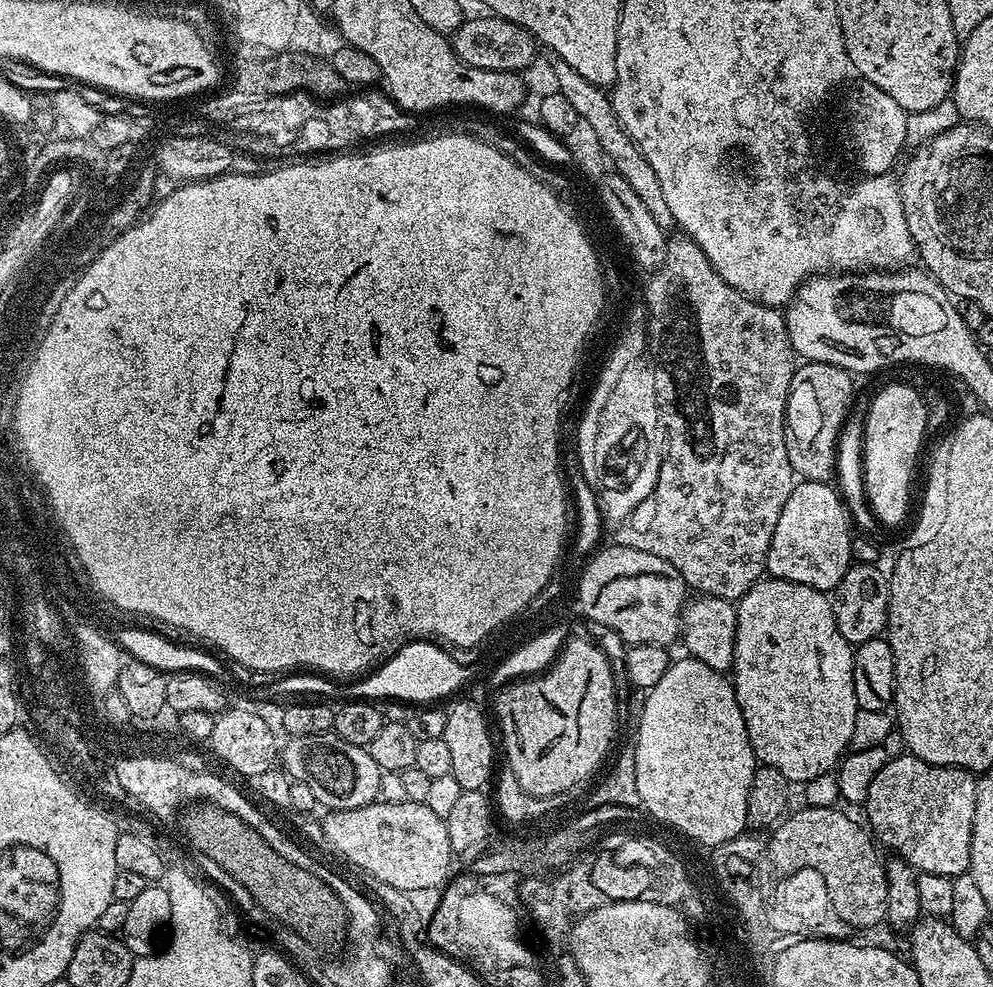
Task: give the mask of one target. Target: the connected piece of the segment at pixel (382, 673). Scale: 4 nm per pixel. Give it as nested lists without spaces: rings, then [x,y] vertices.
[[[409,641],[385,659],[368,678],[350,686],[333,685],[333,699],[378,700],[396,698],[408,704],[428,704],[438,698],[451,697],[470,676],[469,670],[441,645],[431,641]]]

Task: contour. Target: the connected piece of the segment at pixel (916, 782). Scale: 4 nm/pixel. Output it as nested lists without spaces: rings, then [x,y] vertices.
[[[911,754],[888,759],[882,770],[874,775],[862,805],[862,811],[868,815],[867,827],[881,845],[884,843],[892,854],[905,860],[917,873],[942,874],[953,878],[961,876],[972,867],[970,854],[976,809],[976,781],[977,777],[965,768],[947,768],[922,762]]]

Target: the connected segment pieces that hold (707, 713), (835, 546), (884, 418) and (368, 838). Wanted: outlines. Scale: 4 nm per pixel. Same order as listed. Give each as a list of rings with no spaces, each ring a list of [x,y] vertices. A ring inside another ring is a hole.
[[[683,658],[684,660],[673,659],[668,665],[666,674],[658,682],[658,686],[647,689],[648,697],[640,716],[636,728],[636,765],[638,766],[638,794],[642,808],[649,812],[656,820],[661,820],[664,824],[669,824],[672,828],[677,828],[684,836],[689,836],[692,840],[697,840],[700,844],[710,844],[717,846],[730,842],[739,836],[749,827],[748,819],[748,799],[750,798],[751,783],[754,782],[754,774],[758,767],[758,761],[754,750],[750,746],[750,738],[746,734],[746,722],[742,718],[742,710],[738,706],[736,692],[732,689],[731,679],[725,673],[714,670],[706,666],[706,662]]]
[[[804,480],[786,498],[774,538],[768,551],[767,575],[773,580],[798,582],[825,594],[842,582],[846,570],[852,567],[854,525],[839,491],[823,480]]]
[[[888,384],[876,397],[871,397],[864,421],[864,484],[868,505],[877,521],[884,524],[900,524],[908,516],[912,504],[912,475],[916,472],[916,459],[924,436],[929,435],[928,406],[923,395],[919,396],[908,384]]]
[[[403,800],[401,804],[386,804],[373,802],[355,808],[354,810],[342,810],[337,808],[338,816],[328,819],[328,839],[340,848],[345,855],[363,865],[369,873],[375,873],[385,882],[385,889],[391,890],[396,886],[405,888],[420,888],[421,885],[436,884],[444,876],[448,862],[448,849],[450,834],[446,834],[446,822],[430,810],[425,804],[415,804],[413,800]]]

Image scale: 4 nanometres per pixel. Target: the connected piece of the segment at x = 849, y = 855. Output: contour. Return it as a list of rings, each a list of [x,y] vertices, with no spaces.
[[[827,806],[823,811],[804,812],[803,815],[796,816],[791,823],[784,824],[783,831],[776,836],[775,843],[772,844],[772,853],[776,853],[776,860],[779,860],[779,864],[786,869],[804,864],[821,867],[825,871],[824,878],[828,883],[828,890],[832,893],[835,904],[838,905],[838,914],[852,921],[853,924],[865,924],[869,930],[872,930],[876,928],[876,924],[883,925],[886,920],[885,861],[880,860],[879,854],[876,853],[877,845],[869,829],[861,821],[860,824],[833,806]]]

